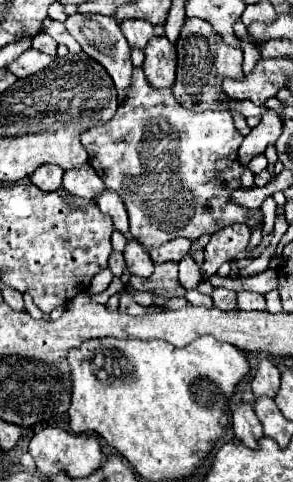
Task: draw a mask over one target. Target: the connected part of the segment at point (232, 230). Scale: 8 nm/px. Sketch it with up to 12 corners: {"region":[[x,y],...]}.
{"region":[[247,224],[215,232],[205,246],[201,272],[211,276],[223,262],[247,252]]}

